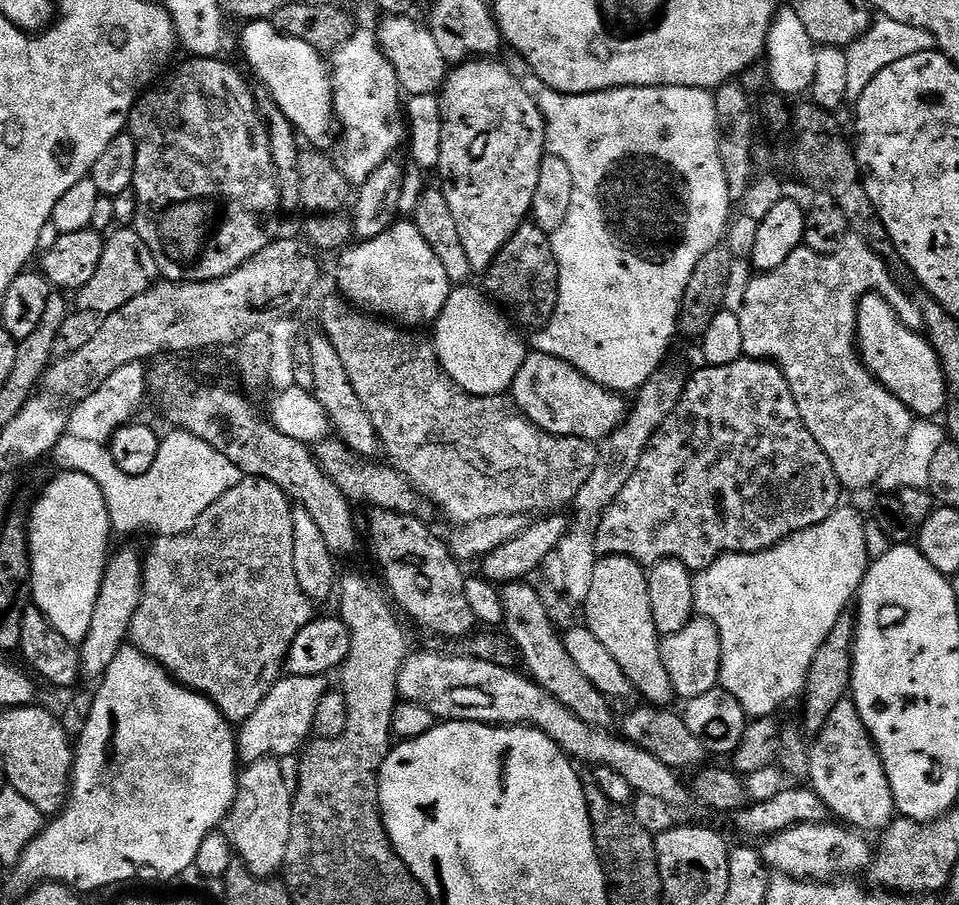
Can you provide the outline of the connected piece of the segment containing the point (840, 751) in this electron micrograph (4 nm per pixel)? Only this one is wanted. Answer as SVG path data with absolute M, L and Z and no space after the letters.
M850 698L838 702L830 718L826 718L819 732L815 733L810 744L808 780L829 813L850 829L879 834L897 815L894 794L880 752L866 730L866 722L862 722L862 714L858 714L858 706Z

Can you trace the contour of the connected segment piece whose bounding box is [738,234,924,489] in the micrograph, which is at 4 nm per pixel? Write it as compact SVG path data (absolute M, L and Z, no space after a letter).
M849 234L840 247L828 256L820 256L814 250L803 246L791 252L778 266L769 272L753 275L746 289L746 302L738 314L742 322L742 350L744 356L754 360L766 360L777 364L790 382L794 402L798 402L798 414L806 422L806 430L814 434L814 442L822 446L834 474L838 474L841 485L848 488L868 488L879 485L882 470L906 442L914 417L886 386L882 386L870 374L858 351L856 338L856 315L860 299L869 294L883 298L896 311L896 317L913 330L923 329L922 310L911 295L899 288L897 277L892 275L884 259L861 236Z

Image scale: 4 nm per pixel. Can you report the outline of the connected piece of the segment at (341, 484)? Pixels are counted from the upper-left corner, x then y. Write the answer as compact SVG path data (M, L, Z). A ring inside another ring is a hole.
M339 438L319 440L314 446L314 453L326 478L330 478L330 482L334 482L334 486L338 486L338 490L342 490L342 494L346 494L349 500L357 505L368 503L372 504L373 509L384 508L388 512L405 512L407 516L421 518L428 518L428 515L434 512L433 505L415 491L391 463L375 464L375 459L358 455Z

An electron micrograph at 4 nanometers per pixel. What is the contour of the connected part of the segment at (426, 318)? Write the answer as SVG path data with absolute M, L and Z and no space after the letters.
M397 222L386 234L378 234L378 238L370 238L353 243L339 253L340 261L336 264L336 284L339 295L349 304L368 314L375 314L385 321L397 326L407 326L409 329L419 329L419 324L435 325L436 319L448 301L448 295L453 285L446 278L446 269L434 255L434 250L426 243L426 238L418 234L416 225L411 222Z

